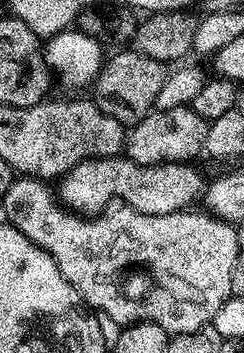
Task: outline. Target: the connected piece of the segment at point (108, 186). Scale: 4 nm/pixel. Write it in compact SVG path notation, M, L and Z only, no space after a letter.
M115 158L112 160L85 160L80 164L80 166L76 166L72 169L71 172L66 173L65 176L61 177L60 185L62 184L62 192L60 188L60 194L63 200L63 203L69 209L75 210L80 214L97 214L107 206L113 205L115 202L121 202L125 207L135 208L136 210L140 210L144 214L172 214L173 212L184 212L195 207L194 204L203 199L204 193L208 188L208 180L202 177L202 172L195 166L193 163L187 162L185 164L138 164L132 159L129 158Z

